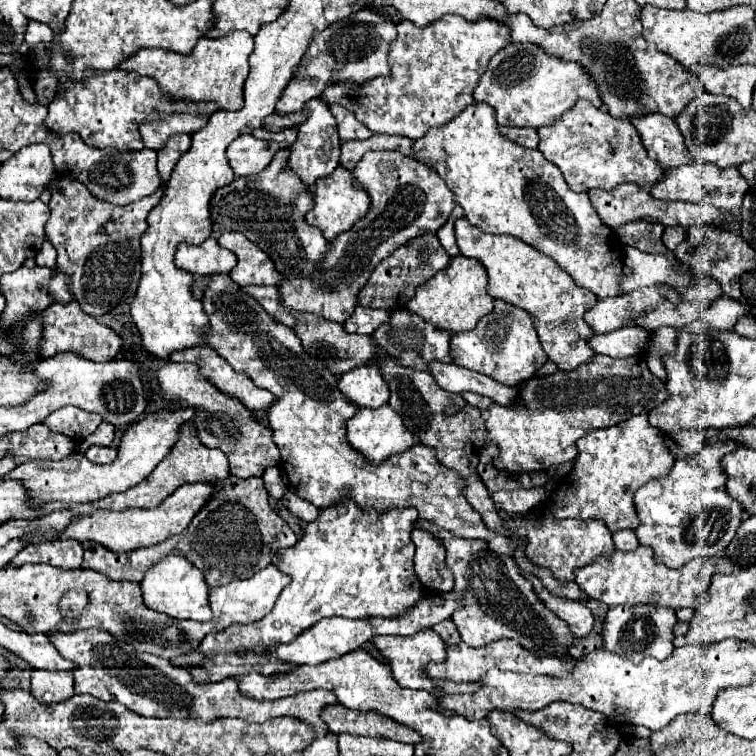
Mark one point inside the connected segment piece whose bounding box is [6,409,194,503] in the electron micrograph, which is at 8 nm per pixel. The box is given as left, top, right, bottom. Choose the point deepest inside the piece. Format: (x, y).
(147, 442)

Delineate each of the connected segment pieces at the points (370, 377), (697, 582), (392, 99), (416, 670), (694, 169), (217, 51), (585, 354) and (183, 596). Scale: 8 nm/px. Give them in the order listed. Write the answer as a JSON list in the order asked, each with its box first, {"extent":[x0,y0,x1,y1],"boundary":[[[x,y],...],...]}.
[{"extent":[338,365,390,407],"boundary":[[[364,365],[340,377],[338,389],[356,407],[382,407],[388,403],[390,391],[376,365]]]},{"extent":[576,547,734,609],"boundary":[[[636,547],[634,551],[620,551],[614,549],[610,555],[600,555],[594,563],[576,569],[576,583],[578,587],[590,595],[592,599],[598,599],[606,605],[638,605],[638,603],[652,603],[652,605],[666,605],[670,609],[680,607],[698,607],[698,595],[706,591],[710,585],[710,577],[718,571],[730,573],[734,569],[734,563],[724,557],[698,557],[682,565],[680,569],[668,569],[654,561],[650,547]]]},{"extent":[322,15,510,141],"boundary":[[[444,15],[442,19],[430,23],[428,27],[416,27],[412,21],[398,23],[398,39],[390,45],[390,77],[370,79],[362,87],[350,85],[334,85],[322,93],[324,103],[340,103],[346,109],[354,111],[358,119],[372,131],[372,133],[388,133],[388,135],[402,135],[412,141],[422,139],[430,127],[442,127],[450,119],[454,119],[460,111],[474,103],[472,91],[490,59],[510,45],[510,31],[506,25],[494,19],[480,19],[478,23],[470,23],[458,15]]]},{"extent":[372,629,478,697],"boundary":[[[422,629],[418,631],[416,635],[410,635],[410,637],[374,637],[372,643],[376,645],[376,649],[382,653],[382,657],[390,663],[392,667],[392,673],[396,677],[396,681],[402,685],[402,687],[410,687],[410,689],[426,689],[430,691],[432,695],[440,697],[440,695],[446,695],[446,693],[464,693],[464,691],[474,691],[474,687],[478,687],[476,683],[450,683],[450,681],[442,681],[442,687],[436,685],[436,681],[428,679],[424,675],[424,667],[428,663],[442,663],[446,659],[446,643],[442,641],[442,637],[432,631],[432,629]]]},{"extent":[650,163,748,215],"boundary":[[[692,163],[692,165],[682,165],[682,167],[670,167],[664,173],[664,179],[656,181],[650,187],[650,193],[658,199],[668,199],[668,201],[692,201],[692,203],[710,203],[718,209],[730,211],[732,215],[740,213],[742,199],[748,191],[748,183],[740,175],[736,167],[726,167],[720,169],[714,163]]]},{"extent":[120,31,254,111],"boundary":[[[230,31],[218,39],[202,37],[190,55],[178,55],[162,49],[142,49],[134,53],[120,69],[136,71],[156,79],[162,93],[172,101],[190,101],[190,103],[216,103],[222,111],[242,109],[244,97],[242,87],[250,73],[248,57],[254,51],[254,37],[246,31]]]},{"extent":[454,217,598,371],"boundary":[[[466,217],[454,221],[454,235],[460,253],[464,257],[480,261],[486,267],[488,293],[494,299],[512,303],[514,307],[526,309],[536,317],[540,345],[550,361],[554,361],[560,369],[570,371],[576,369],[580,363],[588,363],[592,359],[594,351],[586,343],[586,339],[592,337],[592,331],[584,321],[584,313],[598,301],[594,293],[578,287],[554,259],[512,235],[486,233],[470,225]]]},{"extent":[140,553,212,621],"boundary":[[[168,553],[158,563],[154,563],[144,573],[140,587],[142,587],[142,597],[144,597],[146,607],[150,607],[154,611],[162,611],[176,619],[194,619],[194,621],[212,619],[212,611],[210,611],[208,597],[206,597],[208,585],[206,585],[204,573],[178,553]]]}]

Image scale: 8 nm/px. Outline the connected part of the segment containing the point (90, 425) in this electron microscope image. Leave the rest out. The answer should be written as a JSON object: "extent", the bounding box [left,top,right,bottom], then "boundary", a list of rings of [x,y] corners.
{"extent":[44,405,102,441],"boundary":[[[72,405],[62,407],[44,419],[44,425],[48,425],[54,433],[64,433],[66,437],[70,437],[74,441],[86,439],[90,433],[96,431],[96,427],[100,423],[102,423],[100,415],[86,413]]]}

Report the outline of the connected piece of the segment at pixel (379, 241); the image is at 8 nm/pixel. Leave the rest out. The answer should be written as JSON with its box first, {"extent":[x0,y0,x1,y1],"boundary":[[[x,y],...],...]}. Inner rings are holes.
{"extent":[282,151,456,323],"boundary":[[[368,151],[352,173],[354,185],[364,189],[372,199],[366,217],[330,243],[326,275],[322,275],[318,283],[310,283],[310,279],[282,283],[282,303],[286,303],[286,307],[310,311],[338,323],[344,323],[350,311],[354,311],[358,291],[386,255],[422,231],[438,231],[456,207],[454,193],[448,189],[446,181],[434,173],[434,169],[430,171],[428,165],[402,155],[400,151]]]}

